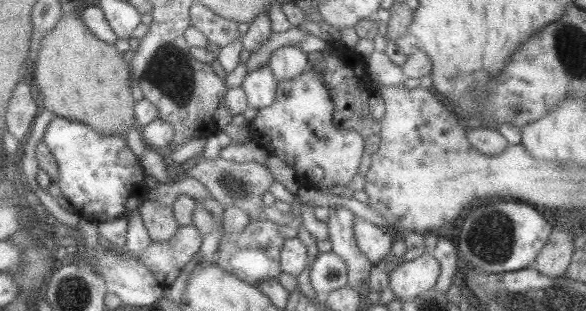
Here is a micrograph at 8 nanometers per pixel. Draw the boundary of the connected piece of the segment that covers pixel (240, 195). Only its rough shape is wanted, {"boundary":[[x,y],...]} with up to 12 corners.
{"boundary":[[193,162],[199,180],[225,207],[265,220],[261,198],[275,180],[266,165]]}

